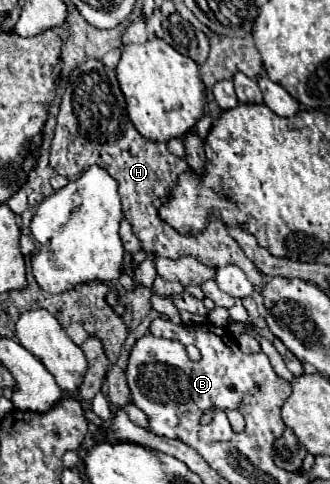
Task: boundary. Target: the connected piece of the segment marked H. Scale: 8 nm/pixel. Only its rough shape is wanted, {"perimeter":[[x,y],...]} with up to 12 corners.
{"perimeter":[[72,69],[50,165],[98,163],[148,253],[238,265],[264,281],[218,217],[198,235],[158,217],[186,159],[134,129],[116,71]]}

